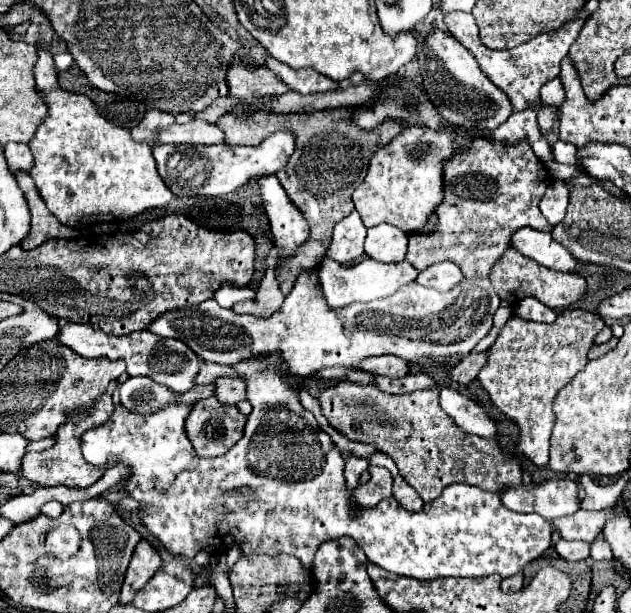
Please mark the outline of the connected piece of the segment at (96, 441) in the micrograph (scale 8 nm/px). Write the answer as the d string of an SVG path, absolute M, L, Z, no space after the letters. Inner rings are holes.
M259 357L257 361L243 361L241 365L235 365L247 381L247 399L253 405L253 411L247 419L245 435L221 457L201 459L195 453L185 433L185 419L193 406L189 403L169 403L151 415L131 413L119 403L113 407L109 421L83 433L81 449L89 463L101 465L109 457L117 457L133 469L125 487L135 501L147 503L141 505L141 519L169 553L193 559L203 547L211 547L213 553L227 551L235 539L241 541L243 555L295 555L309 569L313 565L313 553L323 541L349 535L364 550L371 563L397 575L437 579L485 577L497 573L505 579L523 571L529 561L541 557L551 547L551 523L547 519L537 513L521 515L509 511L501 503L499 495L467 483L447 485L437 499L427 501L417 513L401 509L391 497L383 499L373 509L361 509L361 513L353 517L349 513L349 495L345 493L345 459L341 451L331 437L319 429L313 413L301 407L299 395L289 381L285 381L279 371L267 369L269 363L281 363L281 359ZM223 511L227 511L229 517L223 517Z

